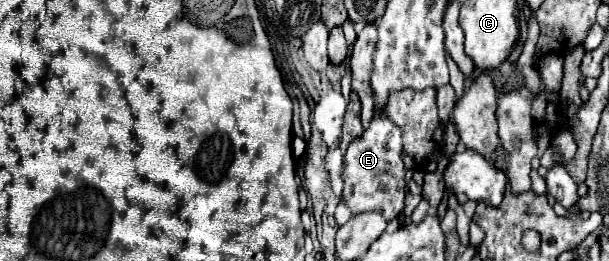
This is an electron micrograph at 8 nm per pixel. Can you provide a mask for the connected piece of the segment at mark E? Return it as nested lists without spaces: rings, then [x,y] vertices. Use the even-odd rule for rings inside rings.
[[[374,117],[368,131],[354,139],[344,155],[344,203],[352,213],[380,211],[388,221],[398,219],[404,207],[404,181],[406,167],[402,163],[402,131],[394,123],[388,123],[384,117]]]

